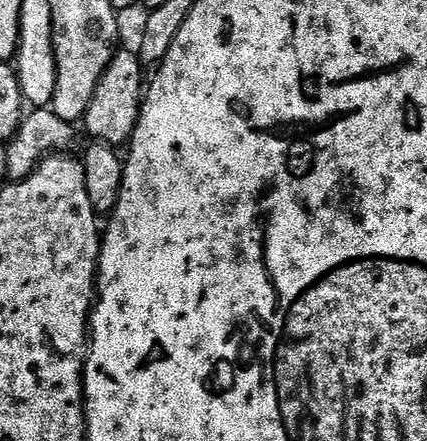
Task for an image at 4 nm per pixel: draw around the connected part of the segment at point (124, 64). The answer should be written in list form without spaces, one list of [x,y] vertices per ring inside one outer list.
[[[126,48],[118,49],[116,56],[111,60],[95,96],[91,100],[91,108],[87,108],[83,119],[83,130],[90,134],[93,142],[103,142],[106,146],[114,148],[124,147],[133,141],[133,133],[141,115],[143,91],[147,86],[147,74],[141,71],[143,62],[136,53],[133,54]]]

